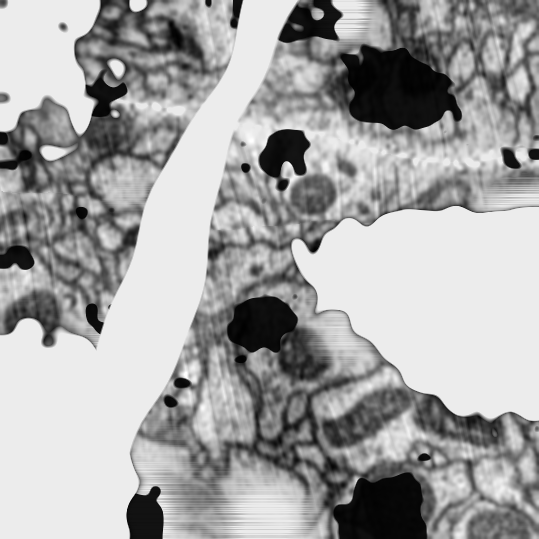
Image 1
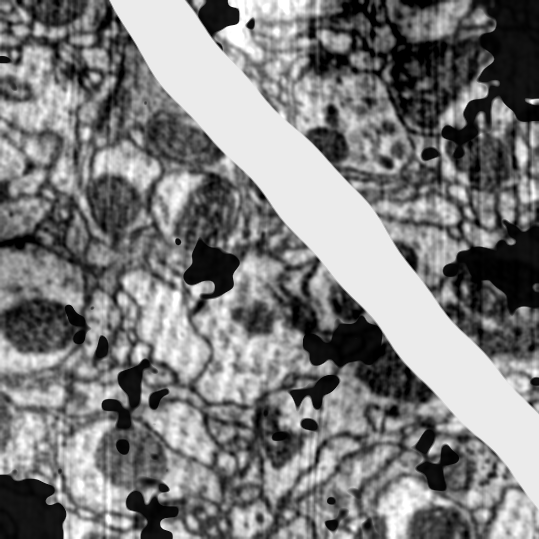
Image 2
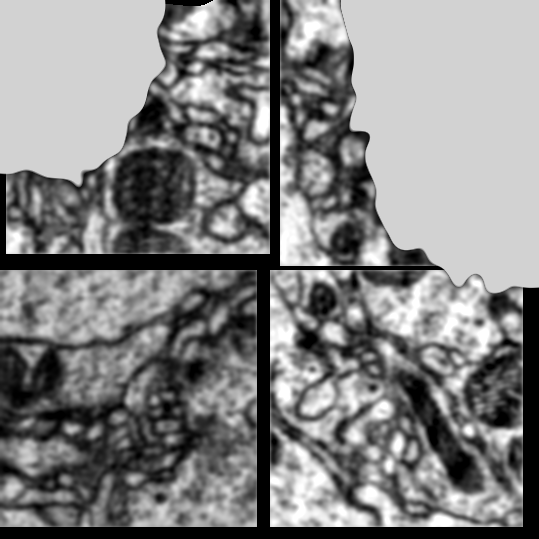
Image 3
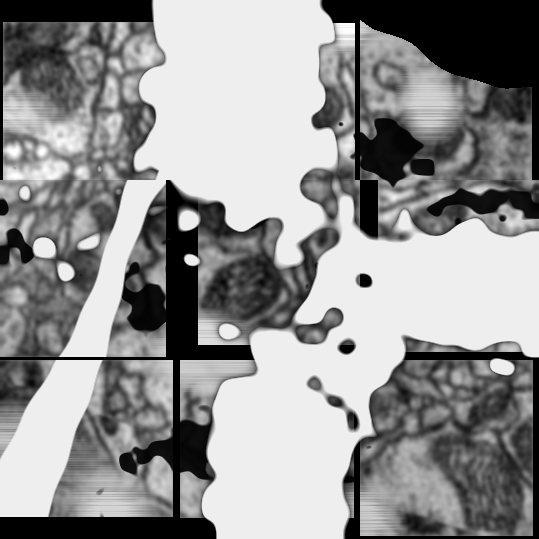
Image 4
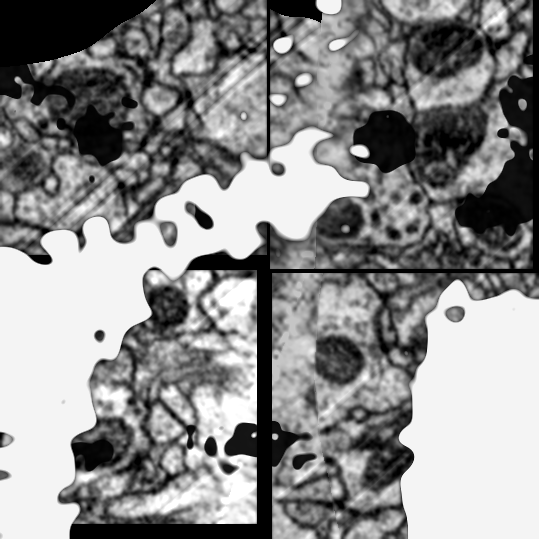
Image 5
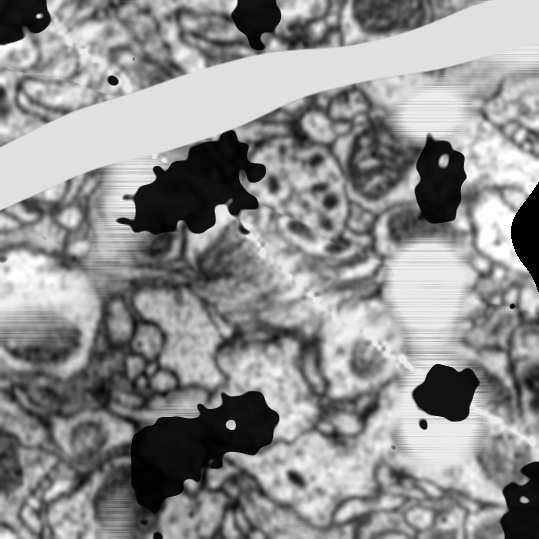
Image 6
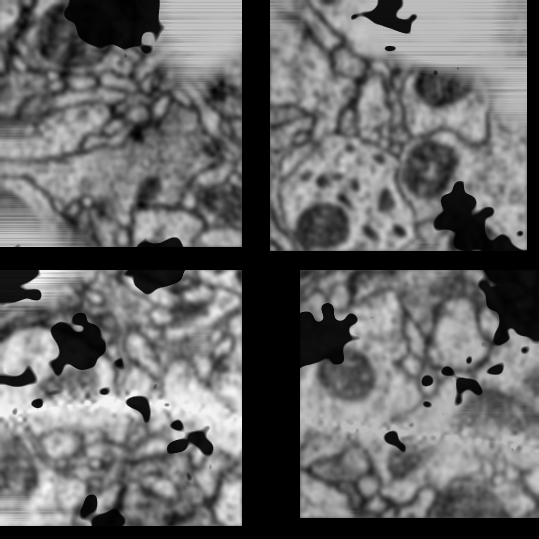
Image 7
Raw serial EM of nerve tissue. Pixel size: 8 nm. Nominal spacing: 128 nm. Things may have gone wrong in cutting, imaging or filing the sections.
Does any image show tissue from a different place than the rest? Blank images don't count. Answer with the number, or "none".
3

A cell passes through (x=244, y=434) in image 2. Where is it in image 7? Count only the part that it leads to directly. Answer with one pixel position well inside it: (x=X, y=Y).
(x=350, y=466)

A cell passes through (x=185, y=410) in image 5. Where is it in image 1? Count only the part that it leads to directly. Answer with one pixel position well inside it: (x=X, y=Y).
(x=77, y=247)

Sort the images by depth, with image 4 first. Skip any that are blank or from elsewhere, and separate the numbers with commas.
4, 6, 2, 5, 7, 1

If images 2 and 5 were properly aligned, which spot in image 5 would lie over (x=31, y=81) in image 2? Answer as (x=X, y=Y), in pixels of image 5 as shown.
(x=72, y=198)

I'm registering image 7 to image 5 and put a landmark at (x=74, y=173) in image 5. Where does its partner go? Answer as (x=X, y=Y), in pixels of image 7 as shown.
(x=52, y=109)

